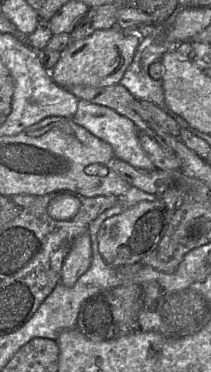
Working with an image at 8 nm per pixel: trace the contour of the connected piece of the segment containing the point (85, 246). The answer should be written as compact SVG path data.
M88 230L74 242L72 249L66 257L62 267L60 283L66 287L75 285L90 267L92 261L91 238Z

